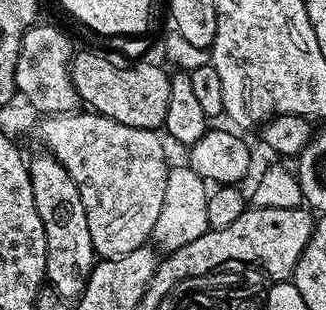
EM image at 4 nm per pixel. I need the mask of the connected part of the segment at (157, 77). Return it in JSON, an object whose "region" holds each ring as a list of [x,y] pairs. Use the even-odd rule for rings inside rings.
{"region":[[[83,49],[71,58],[71,78],[73,87],[79,95],[80,102],[88,110],[100,113],[103,117],[117,119],[125,127],[142,129],[163,129],[165,111],[169,111],[168,70],[154,65],[151,61],[135,61],[132,65],[118,65],[111,57],[103,53],[94,53]]]}

